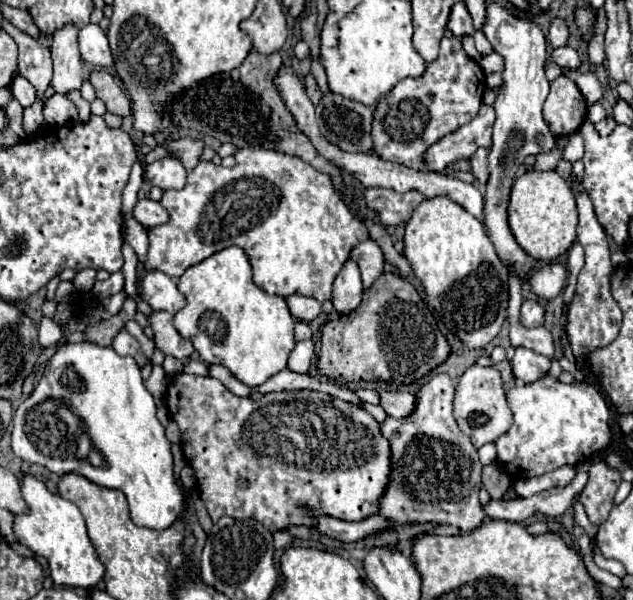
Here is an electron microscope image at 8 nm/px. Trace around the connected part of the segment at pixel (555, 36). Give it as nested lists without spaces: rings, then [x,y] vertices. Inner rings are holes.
[[[556,18],[548,30],[548,42],[552,44],[552,48],[560,48],[564,46],[568,40],[568,24],[564,18]]]

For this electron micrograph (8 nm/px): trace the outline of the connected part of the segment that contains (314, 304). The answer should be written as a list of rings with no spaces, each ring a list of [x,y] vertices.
[[[300,294],[288,296],[286,304],[288,304],[292,316],[296,320],[302,320],[302,322],[312,322],[322,312],[322,304],[318,300],[306,298],[306,296],[300,296]]]

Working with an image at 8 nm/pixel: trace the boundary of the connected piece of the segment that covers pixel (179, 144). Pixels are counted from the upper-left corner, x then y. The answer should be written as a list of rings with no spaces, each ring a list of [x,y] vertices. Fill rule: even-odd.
[[[172,138],[170,142],[166,142],[166,146],[176,152],[176,158],[186,166],[188,172],[198,164],[198,158],[204,148],[204,144],[194,138]]]

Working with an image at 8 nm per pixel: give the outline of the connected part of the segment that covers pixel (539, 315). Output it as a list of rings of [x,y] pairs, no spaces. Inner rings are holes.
[[[524,300],[522,304],[522,312],[520,312],[520,320],[524,326],[528,328],[534,328],[534,326],[540,326],[544,322],[544,306],[538,302],[538,300]]]

